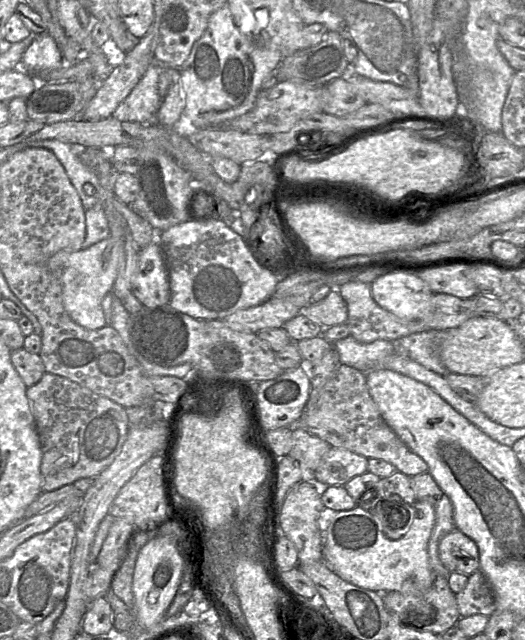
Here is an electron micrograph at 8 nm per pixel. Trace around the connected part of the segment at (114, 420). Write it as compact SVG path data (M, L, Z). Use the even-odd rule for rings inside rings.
M46 372L39 382L26 389L26 397L35 419L42 450L42 492L54 491L81 478L95 478L120 453L129 431L128 416L123 406L63 376Z

